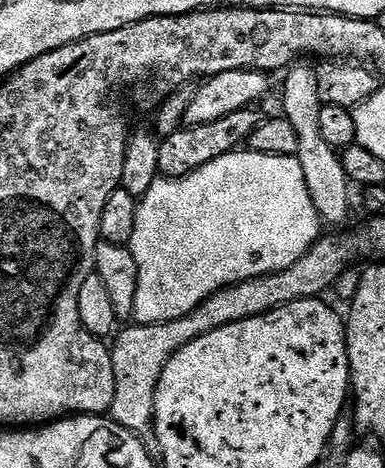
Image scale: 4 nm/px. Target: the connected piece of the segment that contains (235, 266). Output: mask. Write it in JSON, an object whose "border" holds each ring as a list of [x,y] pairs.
{"border":[[[237,149],[229,155],[202,165],[184,179],[158,177],[140,199],[138,221],[130,244],[134,261],[138,261],[138,293],[135,322],[174,321],[190,313],[215,291],[231,283],[286,269],[298,261],[321,238],[322,220],[310,201],[310,189],[302,177],[302,165],[290,155],[263,155],[257,151]]]}

